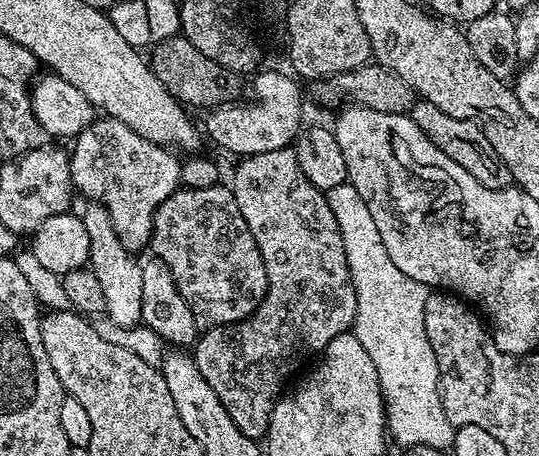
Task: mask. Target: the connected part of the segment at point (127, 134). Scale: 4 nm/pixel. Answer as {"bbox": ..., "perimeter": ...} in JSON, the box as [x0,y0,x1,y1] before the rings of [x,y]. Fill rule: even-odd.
{"bbox":[69,115,181,255],"perimeter":[[[106,115],[100,116],[98,119],[92,121],[89,127],[85,127],[85,131],[81,131],[78,137],[74,138],[73,145],[75,150],[70,150],[69,156],[71,158],[71,184],[76,190],[79,189],[85,196],[91,197],[92,202],[101,204],[105,207],[105,211],[109,211],[109,219],[113,219],[113,227],[117,231],[117,239],[121,239],[121,243],[129,252],[136,255],[142,254],[142,249],[146,250],[151,244],[151,232],[153,231],[153,219],[155,218],[155,209],[161,207],[161,203],[165,203],[165,199],[169,199],[169,195],[173,195],[175,190],[180,188],[179,184],[179,167],[181,164],[178,157],[168,146],[158,145],[157,143],[145,139],[145,135],[137,135],[137,131],[133,131],[133,127],[125,127],[125,123],[121,123],[121,119],[113,119]]]}

